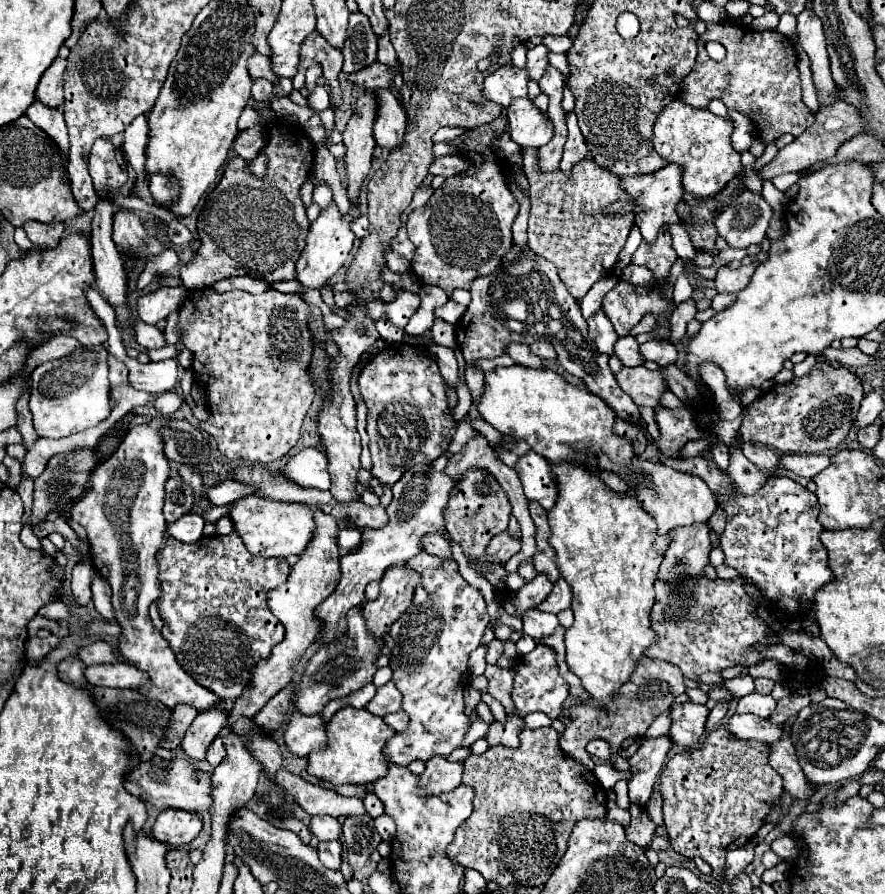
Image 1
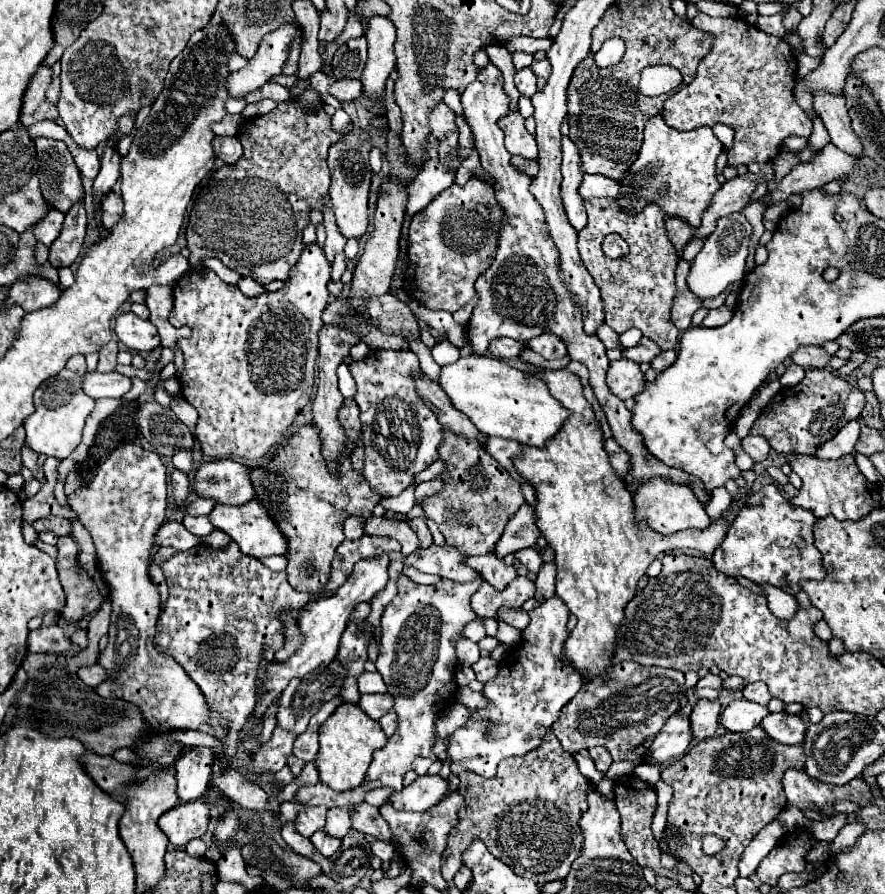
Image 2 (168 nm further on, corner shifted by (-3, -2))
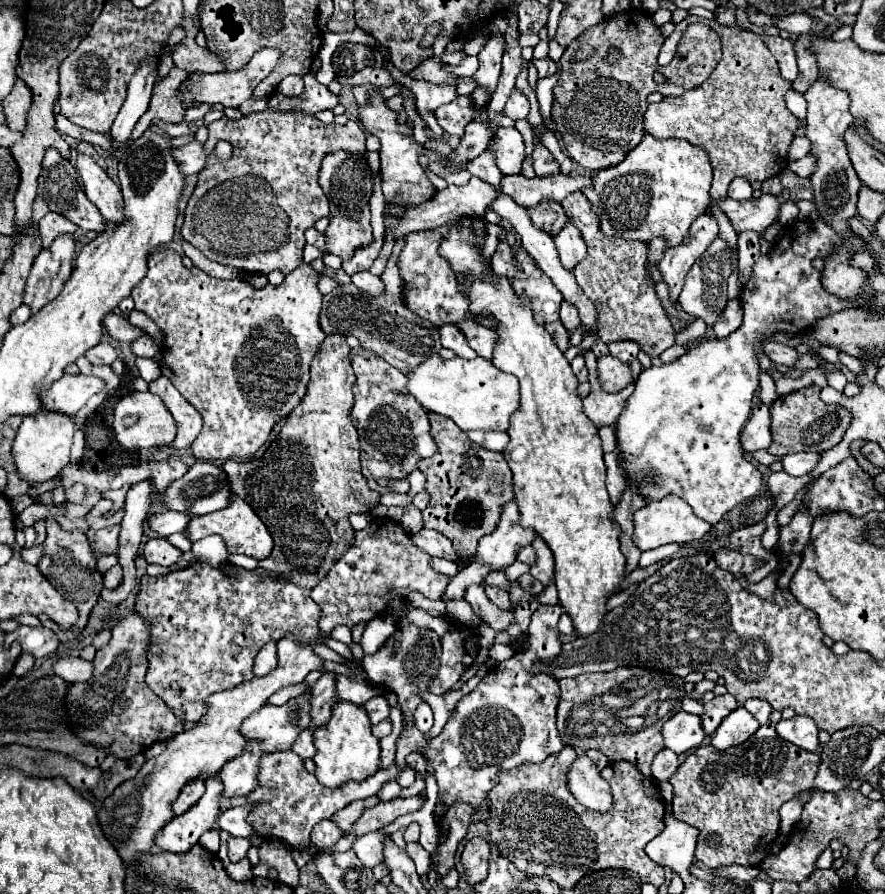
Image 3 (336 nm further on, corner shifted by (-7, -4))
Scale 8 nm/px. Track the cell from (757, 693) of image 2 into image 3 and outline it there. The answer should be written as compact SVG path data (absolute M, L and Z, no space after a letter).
M748 699L744 703L744 707L764 725L768 721L768 715L772 713L772 705L768 701L762 701L762 699Z

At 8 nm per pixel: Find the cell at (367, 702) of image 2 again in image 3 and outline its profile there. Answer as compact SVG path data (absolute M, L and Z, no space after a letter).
M382 695L368 699L368 701L364 703L364 709L368 711L370 721L372 721L374 725L380 723L380 721L384 721L384 719L388 717L388 713L390 713L390 705L388 705L386 697L382 697Z

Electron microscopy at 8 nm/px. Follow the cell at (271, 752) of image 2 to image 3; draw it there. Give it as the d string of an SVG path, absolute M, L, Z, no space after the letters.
M250 741L240 757L234 757L234 761L228 761L218 771L218 777L222 777L222 783L226 783L224 797L246 795L258 787L260 759L264 755L266 751L262 751L262 743Z

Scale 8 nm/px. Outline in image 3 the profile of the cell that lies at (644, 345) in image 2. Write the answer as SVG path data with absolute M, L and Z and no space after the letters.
M616 341L616 343L610 343L608 349L612 357L618 357L624 363L632 363L640 353L640 345L634 341Z

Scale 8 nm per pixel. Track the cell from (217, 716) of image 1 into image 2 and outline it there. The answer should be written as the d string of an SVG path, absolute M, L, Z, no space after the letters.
M190 747L184 757L176 761L176 781L178 781L178 799L180 803L190 803L198 797L202 797L208 789L212 775L212 751L208 747Z

